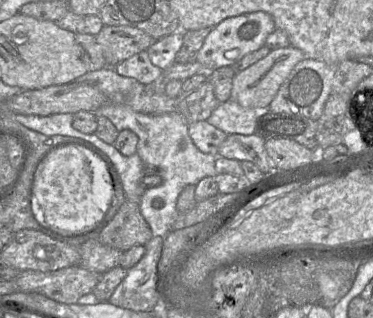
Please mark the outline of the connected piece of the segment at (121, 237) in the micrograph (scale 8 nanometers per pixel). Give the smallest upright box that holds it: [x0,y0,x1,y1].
[95,200,153,252]

